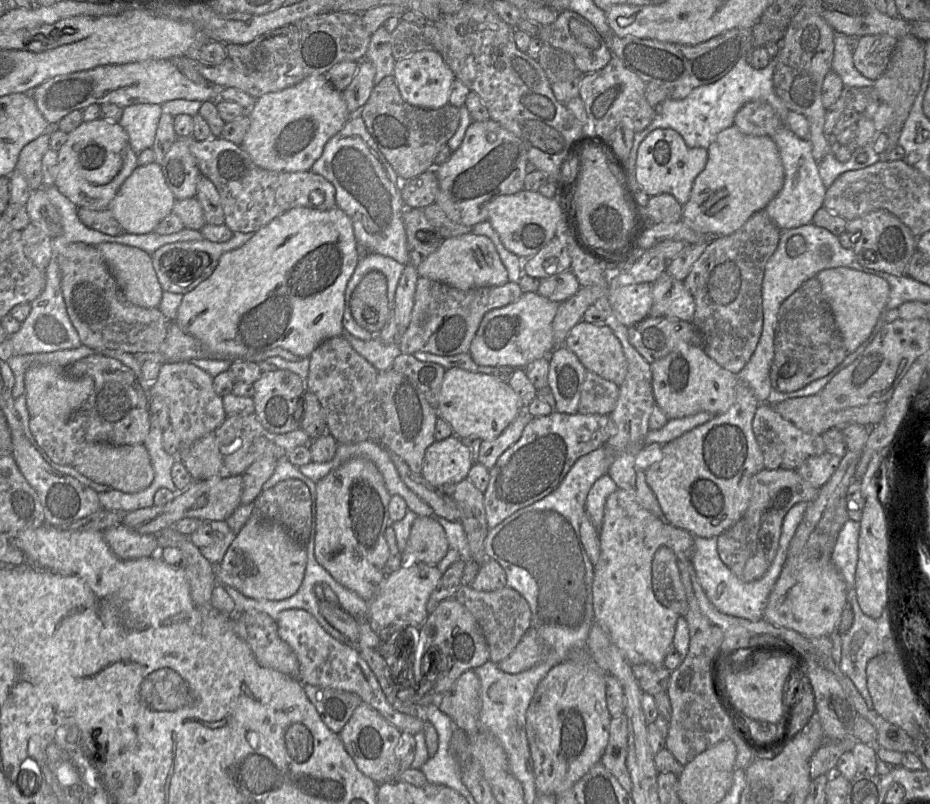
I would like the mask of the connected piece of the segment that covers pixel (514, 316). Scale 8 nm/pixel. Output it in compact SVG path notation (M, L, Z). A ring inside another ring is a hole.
M532 292L523 293L517 301L489 311L483 317L471 343L470 356L476 364L481 366L511 366L514 368L525 368L537 359L548 357L556 348L553 337L553 320L558 307L559 303L541 296L538 292Z

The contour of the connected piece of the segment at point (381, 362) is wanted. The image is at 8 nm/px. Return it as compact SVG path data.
M345 330L341 336L378 372L392 368L395 358L401 354L398 343L385 344L377 336L368 341L363 341L352 336Z

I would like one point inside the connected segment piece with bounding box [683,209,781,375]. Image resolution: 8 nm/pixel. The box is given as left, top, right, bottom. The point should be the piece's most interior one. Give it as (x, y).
(725, 282)

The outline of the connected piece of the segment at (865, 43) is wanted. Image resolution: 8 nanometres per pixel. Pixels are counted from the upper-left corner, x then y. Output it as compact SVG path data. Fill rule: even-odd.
M887 34L858 37L853 52L857 70L866 78L876 81L886 70L898 40Z

